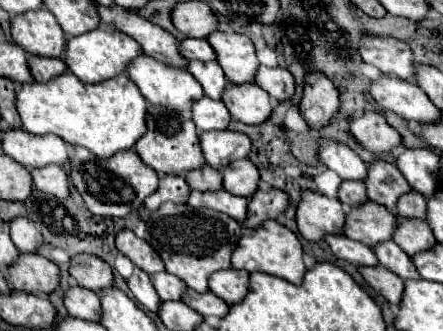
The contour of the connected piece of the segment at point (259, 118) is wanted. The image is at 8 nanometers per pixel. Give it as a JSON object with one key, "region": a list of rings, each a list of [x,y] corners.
{"region":[[[229,82],[229,86],[225,86],[225,98],[221,98],[221,102],[227,106],[231,118],[237,118],[251,126],[263,124],[271,116],[271,98],[255,84],[233,86]]]}

